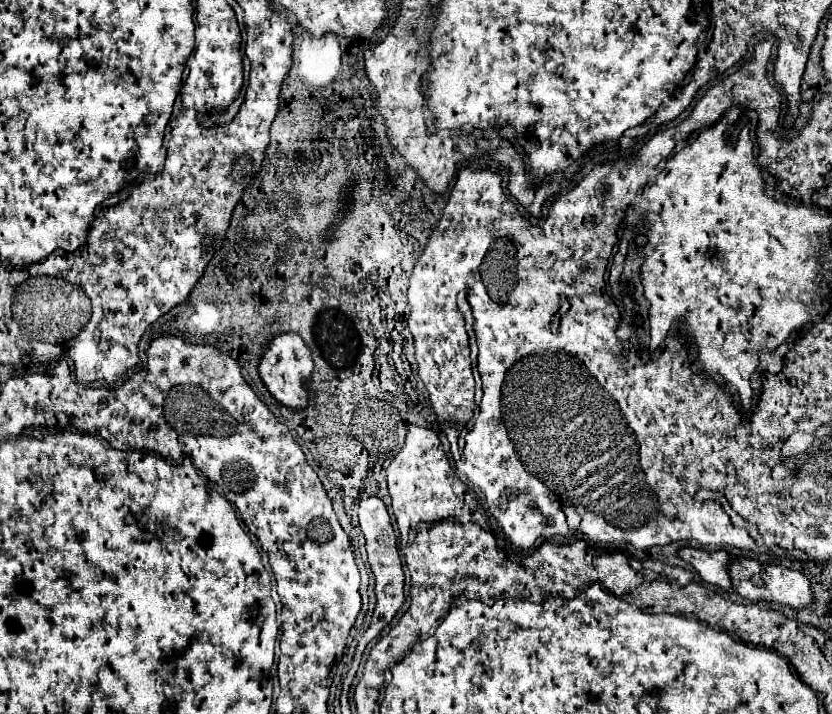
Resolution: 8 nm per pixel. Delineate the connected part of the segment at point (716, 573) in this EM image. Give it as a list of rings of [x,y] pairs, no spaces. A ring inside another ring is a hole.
[[[685,547],[679,551],[679,555],[697,569],[697,573],[705,583],[717,585],[723,591],[733,589],[729,575],[729,563],[733,561],[733,557],[727,551],[703,551],[703,549]]]

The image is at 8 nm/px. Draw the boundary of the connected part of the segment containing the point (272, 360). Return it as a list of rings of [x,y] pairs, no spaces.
[[[285,333],[285,335],[279,335],[275,337],[263,357],[261,357],[261,365],[259,365],[259,375],[265,383],[265,387],[269,389],[269,393],[279,401],[283,403],[285,407],[289,409],[305,409],[309,405],[309,391],[307,391],[307,381],[311,379],[311,373],[313,373],[313,357],[311,357],[311,351],[309,347],[305,345],[305,341],[295,335],[295,333]]]

